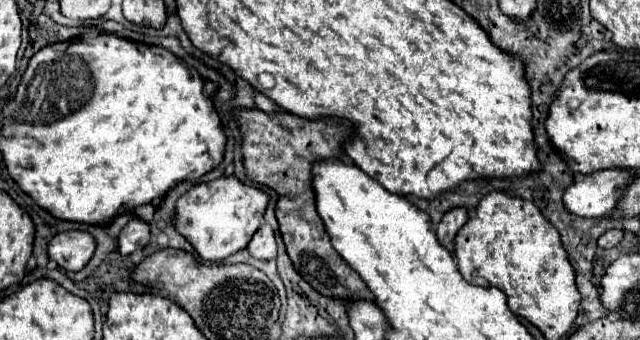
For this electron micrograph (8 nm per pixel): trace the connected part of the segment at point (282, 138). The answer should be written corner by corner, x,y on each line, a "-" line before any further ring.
234,109
234,117
238,123
238,129
242,133
242,163
246,177
252,181
258,181
278,193
276,201
276,219
280,223
280,235
284,239
288,257
292,259
292,265
298,269
298,273
322,295
336,297
336,299
374,299
370,295
368,287
364,281
354,273
344,259
334,251
330,245
330,237
322,225
322,219
316,213
314,207
314,191
312,191
312,173
310,167
318,159
328,159
328,157
338,157
342,155
342,143
348,139
348,135
342,133
342,123
326,123
322,119
302,119
298,115
292,115
288,111
276,111
276,113
264,113
260,109

